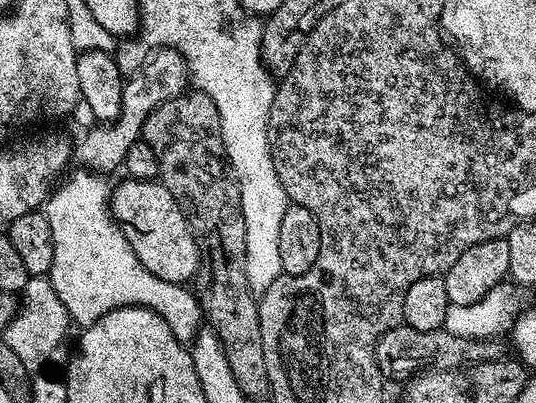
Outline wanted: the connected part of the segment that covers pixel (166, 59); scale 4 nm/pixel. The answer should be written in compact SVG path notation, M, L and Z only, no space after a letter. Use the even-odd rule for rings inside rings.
M169 46L149 49L146 60L142 60L140 67L125 81L124 106L120 115L112 122L97 124L83 131L84 139L74 146L75 161L80 161L81 167L91 168L96 172L118 169L123 164L124 157L131 152L132 145L141 141L148 114L154 112L154 108L166 104L166 100L185 93L189 86L188 65L177 50Z

